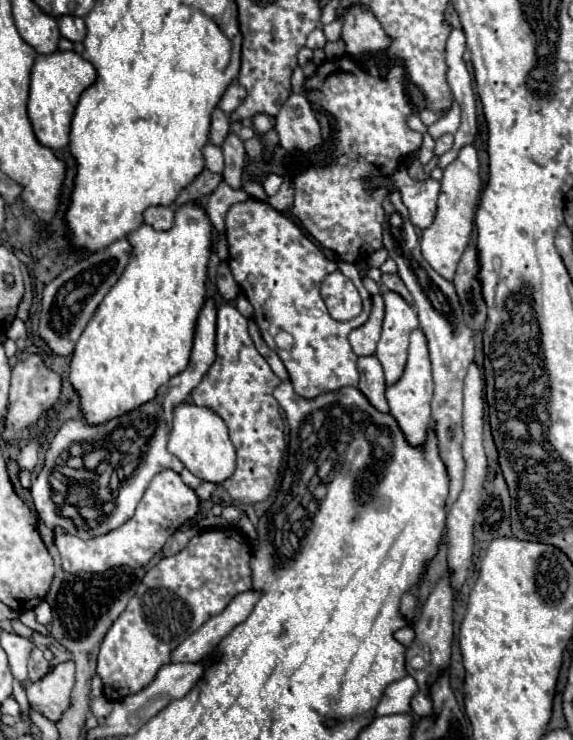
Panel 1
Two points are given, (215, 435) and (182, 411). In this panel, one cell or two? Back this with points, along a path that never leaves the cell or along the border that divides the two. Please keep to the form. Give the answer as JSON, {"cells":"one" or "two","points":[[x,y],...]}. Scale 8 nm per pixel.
{"cells":"one","points":[[197,413]]}

